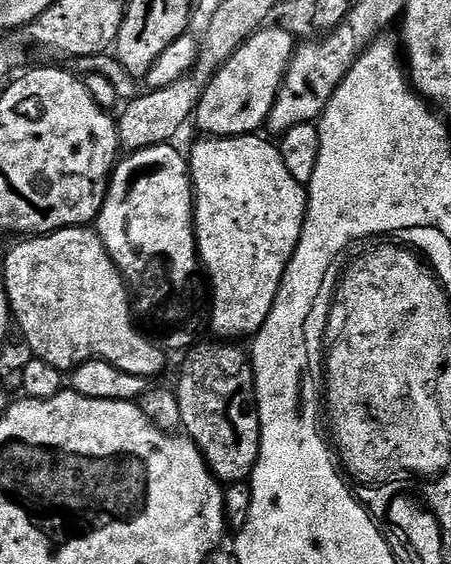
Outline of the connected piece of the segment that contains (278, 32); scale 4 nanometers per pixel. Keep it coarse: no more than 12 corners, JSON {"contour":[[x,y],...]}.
{"contour":[[254,31],[203,86],[202,135],[260,131],[294,36]]}

